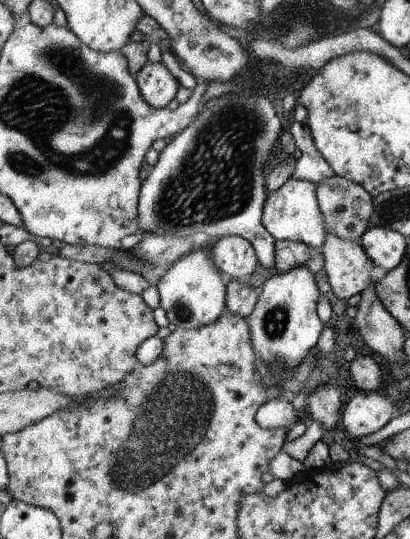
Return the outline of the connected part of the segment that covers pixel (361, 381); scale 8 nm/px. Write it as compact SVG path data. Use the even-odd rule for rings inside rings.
M357 354L350 362L350 377L356 388L365 393L378 391L385 386L384 370L373 356Z

